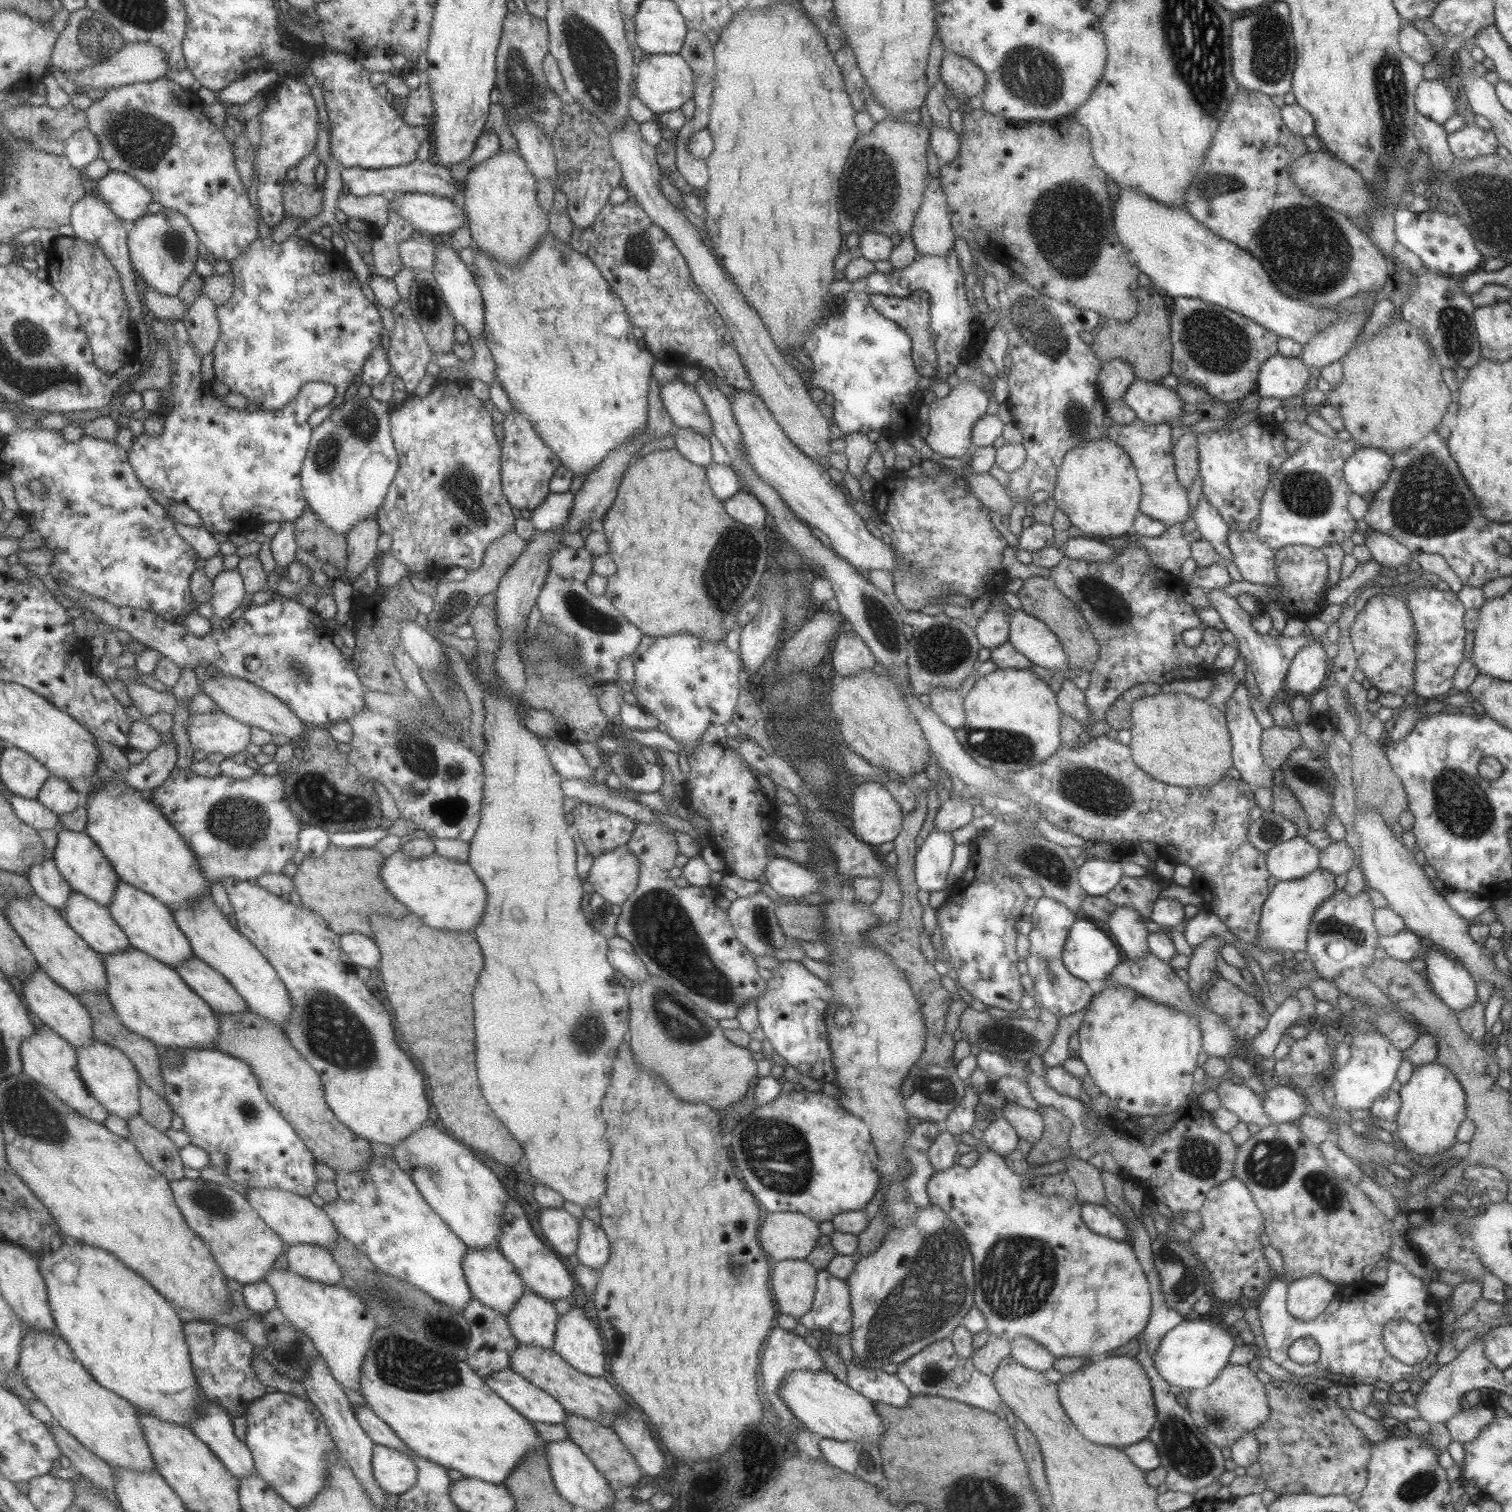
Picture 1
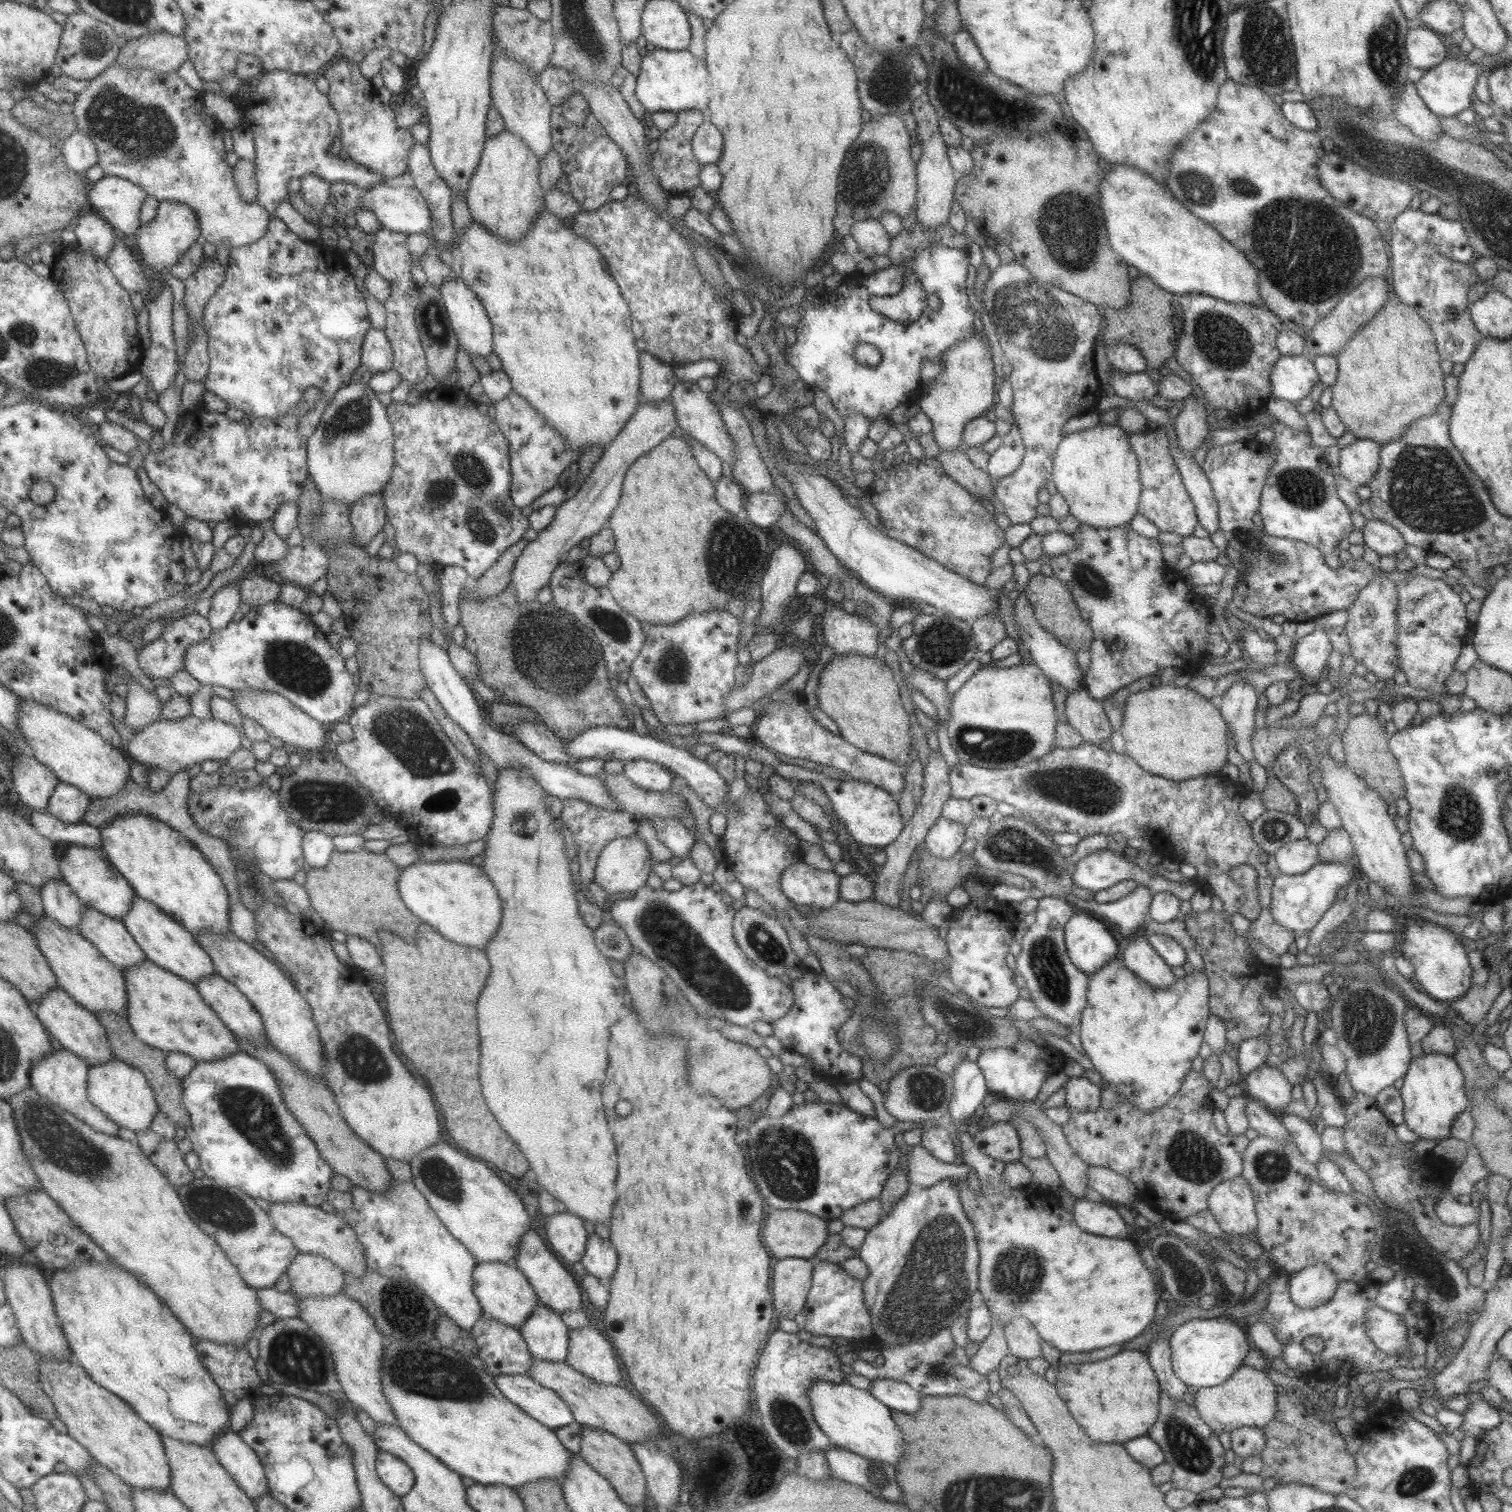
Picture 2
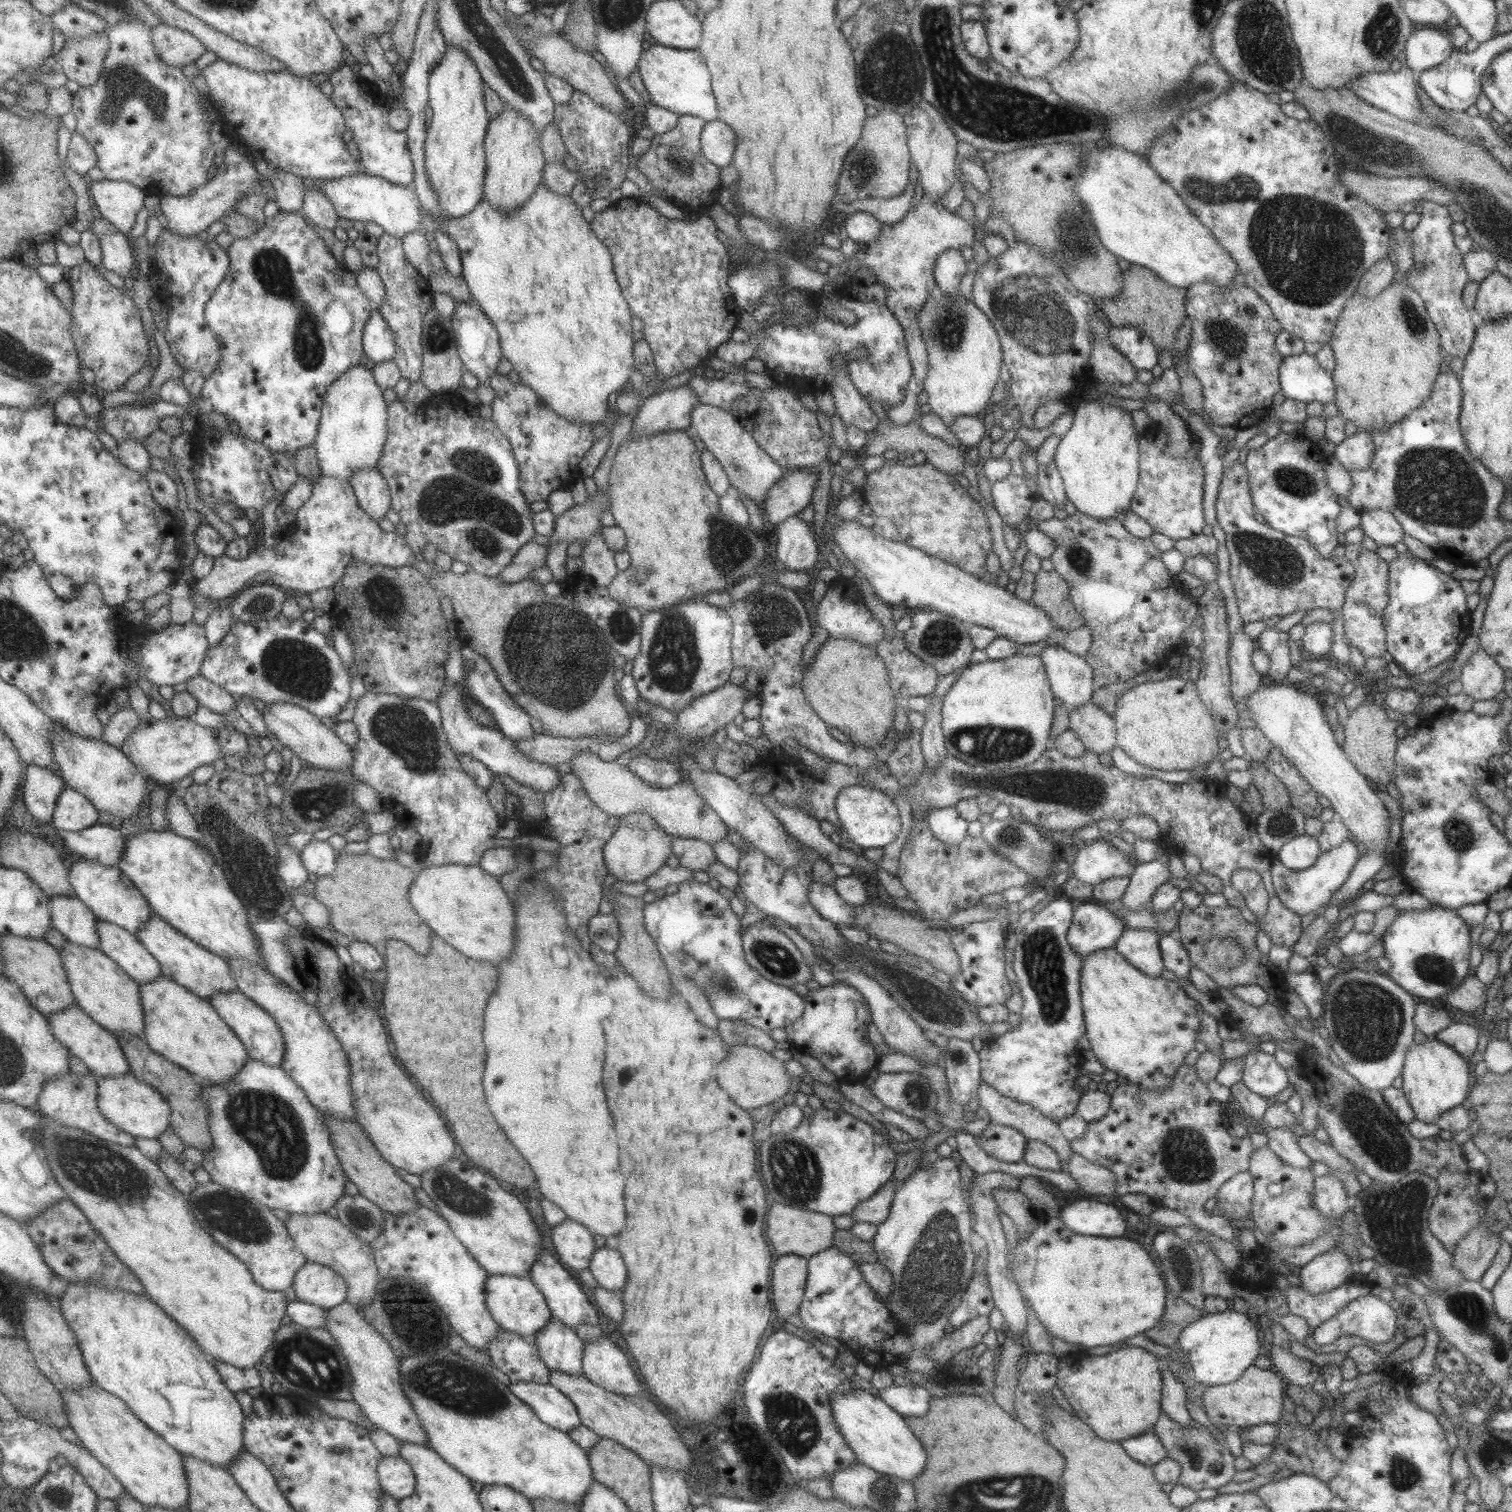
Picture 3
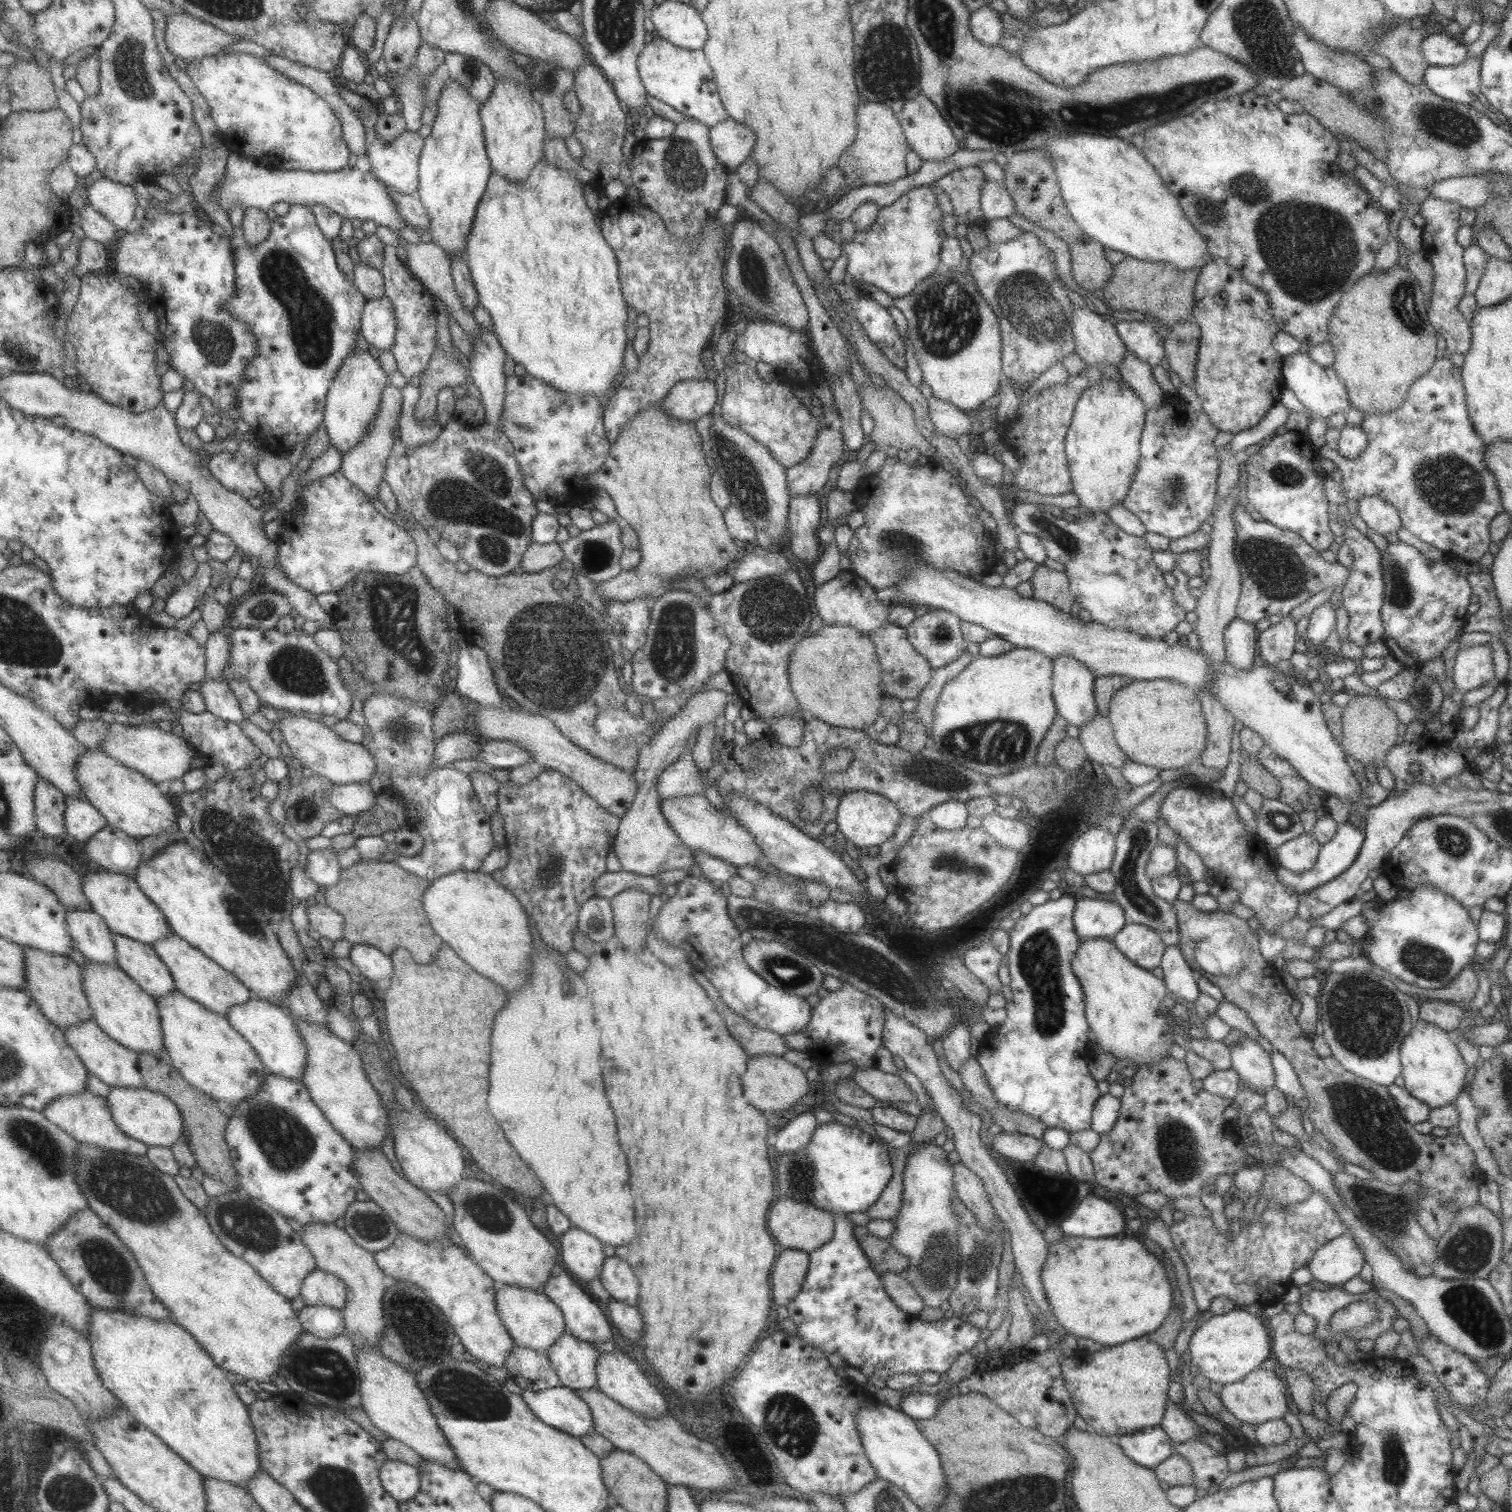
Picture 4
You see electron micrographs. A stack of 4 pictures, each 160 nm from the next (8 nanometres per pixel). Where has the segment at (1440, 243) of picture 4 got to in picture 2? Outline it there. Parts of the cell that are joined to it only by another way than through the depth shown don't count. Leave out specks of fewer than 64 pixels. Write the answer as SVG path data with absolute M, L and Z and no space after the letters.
M1398 231L1388 235L1387 240L1391 248L1391 286L1396 298L1409 308L1414 308L1428 324L1441 359L1464 364L1482 339L1470 319L1468 301L1468 290L1480 281L1479 275L1471 263L1449 260L1428 242L1415 244Z

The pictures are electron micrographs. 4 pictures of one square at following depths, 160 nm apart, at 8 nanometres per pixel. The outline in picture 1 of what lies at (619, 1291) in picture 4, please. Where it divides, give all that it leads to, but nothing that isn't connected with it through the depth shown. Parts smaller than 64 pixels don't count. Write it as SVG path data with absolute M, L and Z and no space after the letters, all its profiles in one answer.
M587 1217L578 1218L578 1223L578 1241L574 1254L581 1264L600 1269L610 1253L608 1238L600 1225Z

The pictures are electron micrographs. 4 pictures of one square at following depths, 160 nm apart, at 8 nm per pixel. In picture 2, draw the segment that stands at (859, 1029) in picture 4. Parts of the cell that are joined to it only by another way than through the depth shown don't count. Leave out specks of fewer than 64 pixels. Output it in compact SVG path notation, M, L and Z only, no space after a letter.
M801 967L802 977L792 980L789 987L793 992L793 1004L778 1019L770 1020L772 1036L779 1040L785 1051L795 1052L806 1058L806 1066L812 1064L816 1070L813 1075L821 1081L840 1083L859 1081L862 1078L862 1060L845 1051L835 1039L836 1030L851 1016L854 1000L842 996L830 980L808 968Z

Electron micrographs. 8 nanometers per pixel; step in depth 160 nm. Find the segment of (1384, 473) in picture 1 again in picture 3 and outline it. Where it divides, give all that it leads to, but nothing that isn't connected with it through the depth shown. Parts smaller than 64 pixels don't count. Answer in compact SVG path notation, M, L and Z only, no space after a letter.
M1357 431L1352 436L1345 437L1335 447L1332 457L1346 471L1363 470L1371 463L1373 457L1372 436L1364 431Z

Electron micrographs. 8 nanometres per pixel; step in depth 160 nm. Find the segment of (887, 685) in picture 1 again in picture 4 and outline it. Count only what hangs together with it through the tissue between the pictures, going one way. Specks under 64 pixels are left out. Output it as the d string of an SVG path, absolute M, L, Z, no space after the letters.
M823 623L819 631L804 636L791 649L787 661L789 686L797 699L798 705L809 716L817 718L831 726L857 729L871 732L879 726L879 712L883 692L880 690L880 669L874 644L867 634L850 626L829 626Z

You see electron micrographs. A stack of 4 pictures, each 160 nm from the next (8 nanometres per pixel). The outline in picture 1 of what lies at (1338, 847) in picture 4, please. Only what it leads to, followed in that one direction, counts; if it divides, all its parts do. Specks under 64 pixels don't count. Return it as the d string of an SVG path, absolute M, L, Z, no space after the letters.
M1317 868L1298 880L1277 881L1261 908L1258 920L1259 938L1255 946L1263 952L1270 949L1270 953L1282 954L1286 950L1292 953L1304 951L1311 914L1315 912L1315 908L1319 908L1319 904L1329 900L1329 896L1335 892L1334 878L1335 875Z

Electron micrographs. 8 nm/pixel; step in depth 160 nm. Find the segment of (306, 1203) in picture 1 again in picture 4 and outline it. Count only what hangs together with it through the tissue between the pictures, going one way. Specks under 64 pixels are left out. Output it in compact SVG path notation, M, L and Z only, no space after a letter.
M311 1223L304 1224L299 1229L300 1239L309 1249L315 1261L317 1269L331 1273L340 1278L346 1286L346 1303L342 1308L344 1318L345 1334L348 1335L354 1348L354 1352L359 1352L361 1348L379 1348L379 1337L384 1327L382 1294L385 1290L387 1278L374 1261L374 1253L365 1250L355 1244L355 1241L342 1228L338 1228L333 1223Z

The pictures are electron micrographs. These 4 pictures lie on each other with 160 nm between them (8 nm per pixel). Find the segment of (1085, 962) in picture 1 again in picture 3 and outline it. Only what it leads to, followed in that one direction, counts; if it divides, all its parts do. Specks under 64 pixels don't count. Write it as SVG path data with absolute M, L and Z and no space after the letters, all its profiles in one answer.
M1085 900L1072 912L1067 943L1071 951L1083 959L1093 952L1114 948L1126 928L1124 925L1124 921L1118 920L1103 904Z

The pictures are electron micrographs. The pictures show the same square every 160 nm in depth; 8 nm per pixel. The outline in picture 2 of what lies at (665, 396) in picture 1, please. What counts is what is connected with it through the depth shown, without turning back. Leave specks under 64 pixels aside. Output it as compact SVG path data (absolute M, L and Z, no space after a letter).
M682 381L673 385L668 399L673 404L673 413L675 413L677 430L680 434L692 436L697 442L703 444L705 449L713 452L723 464L730 467L733 462L733 443L723 427L715 402L709 400L708 394L701 392L695 383Z

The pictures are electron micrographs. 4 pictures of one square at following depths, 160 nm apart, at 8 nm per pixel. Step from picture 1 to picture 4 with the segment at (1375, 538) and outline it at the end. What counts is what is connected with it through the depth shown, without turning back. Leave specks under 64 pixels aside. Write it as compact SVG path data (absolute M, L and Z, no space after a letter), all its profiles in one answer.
M1377 495L1362 496L1358 500L1357 512L1367 529L1383 537L1396 533L1400 528L1401 520L1397 509Z

